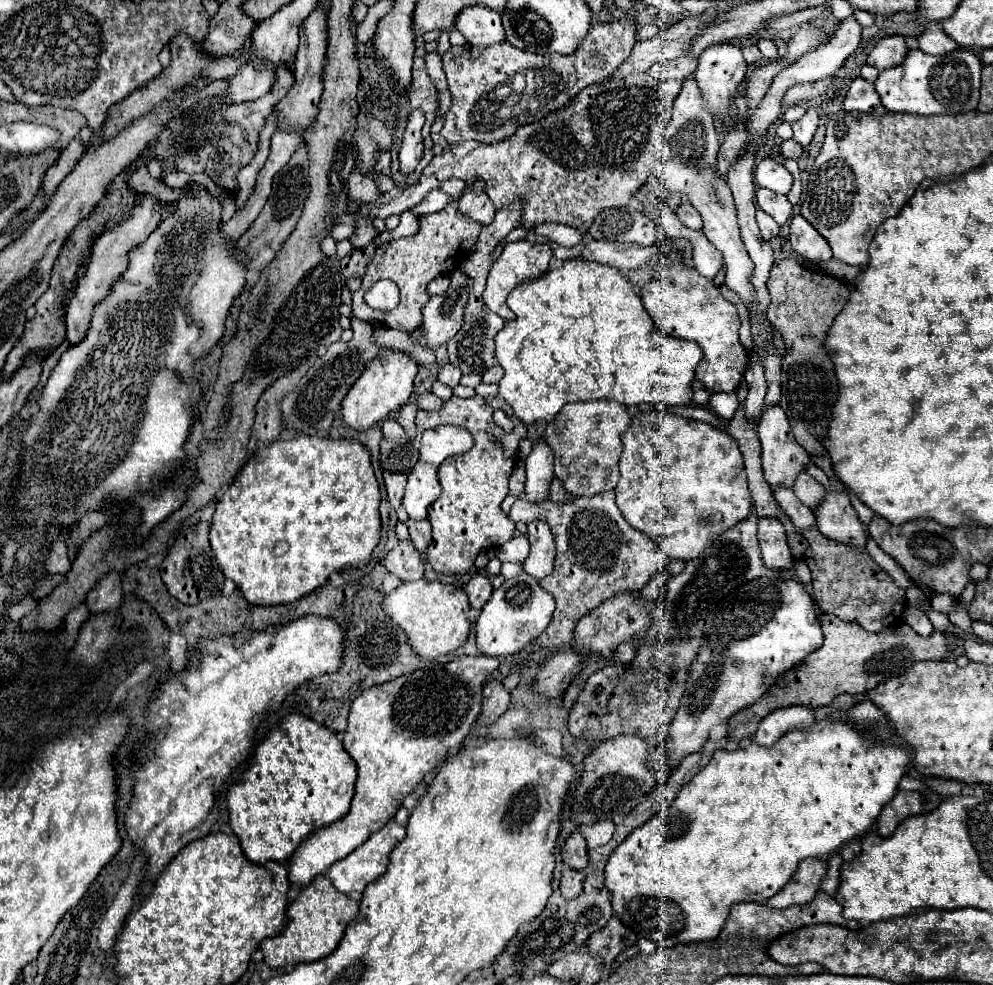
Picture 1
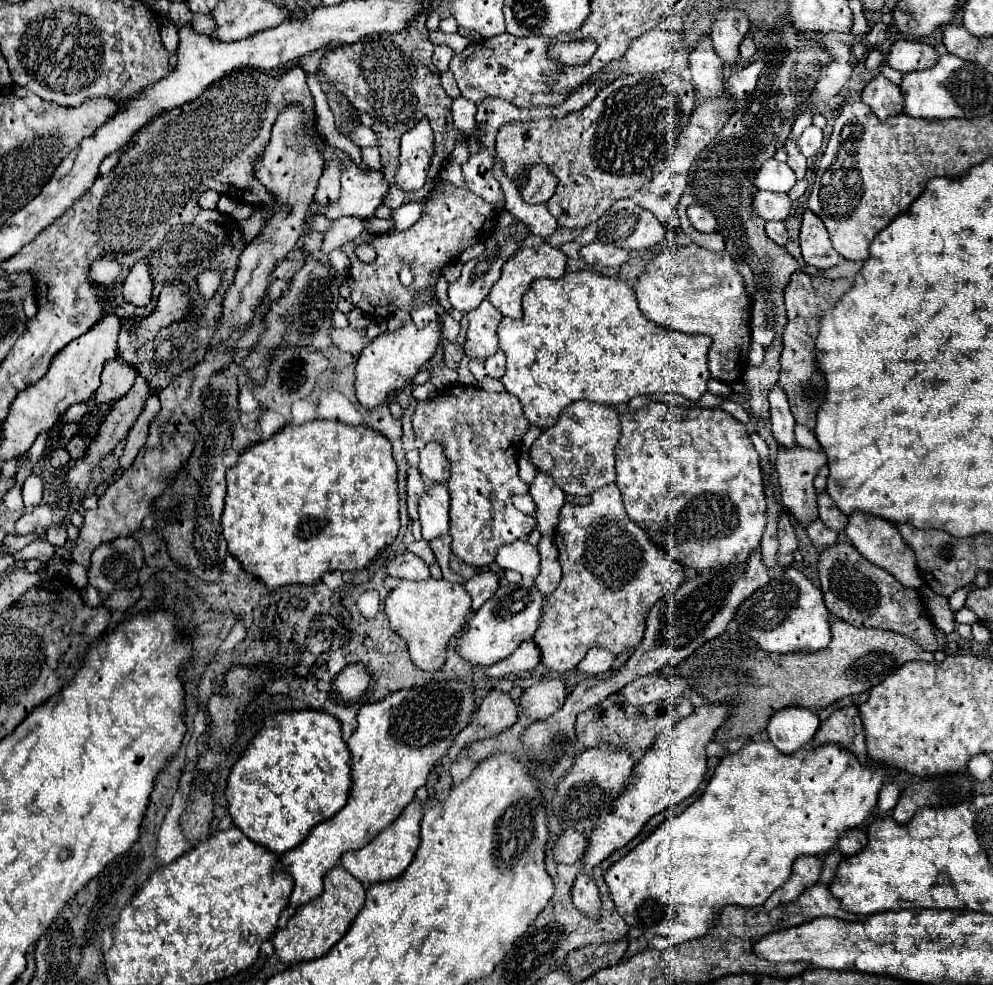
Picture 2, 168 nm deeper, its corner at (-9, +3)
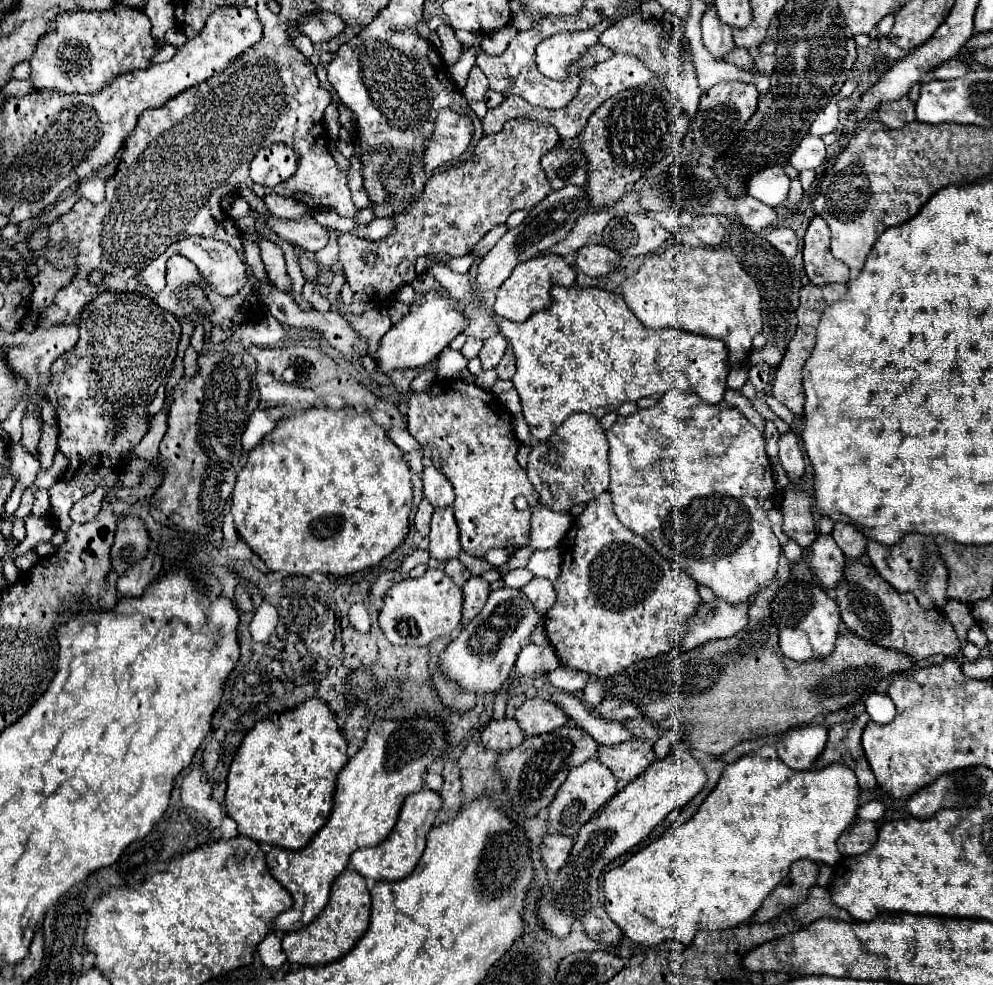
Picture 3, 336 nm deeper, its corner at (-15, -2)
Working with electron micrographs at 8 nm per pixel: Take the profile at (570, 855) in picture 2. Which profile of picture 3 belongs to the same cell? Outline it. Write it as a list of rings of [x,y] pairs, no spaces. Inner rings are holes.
[[[546,834],[542,838],[540,846],[540,856],[550,872],[558,872],[560,866],[564,866],[564,860],[568,860],[568,850],[572,848],[572,838],[562,836],[562,834]]]

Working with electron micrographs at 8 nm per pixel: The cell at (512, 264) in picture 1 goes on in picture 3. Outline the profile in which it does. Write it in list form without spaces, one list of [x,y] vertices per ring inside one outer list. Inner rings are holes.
[[[552,254],[546,256],[538,256],[538,258],[530,258],[522,264],[518,264],[514,268],[514,272],[510,274],[510,278],[498,288],[496,292],[496,302],[494,302],[494,312],[510,322],[524,322],[530,318],[530,314],[538,312],[538,310],[546,310],[552,302],[550,296],[550,288],[552,282],[560,284],[560,286],[572,286],[576,280],[576,270],[572,266],[568,266],[564,262],[564,258],[556,258]]]

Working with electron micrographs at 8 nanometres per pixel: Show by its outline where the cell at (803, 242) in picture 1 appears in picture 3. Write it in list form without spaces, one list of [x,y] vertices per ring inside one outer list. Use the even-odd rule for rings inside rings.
[[[816,216],[804,238],[804,268],[812,284],[848,284],[848,266],[836,260],[830,252],[830,230],[828,224]]]

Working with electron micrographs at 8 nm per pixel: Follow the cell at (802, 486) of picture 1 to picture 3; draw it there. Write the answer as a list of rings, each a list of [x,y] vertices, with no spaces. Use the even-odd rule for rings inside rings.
[[[836,522],[832,538],[836,540],[846,558],[862,558],[866,554],[866,536],[856,526]]]

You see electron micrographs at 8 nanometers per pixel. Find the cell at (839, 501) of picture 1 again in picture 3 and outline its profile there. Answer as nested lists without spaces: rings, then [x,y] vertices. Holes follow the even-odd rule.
[[[906,534],[902,542],[896,546],[884,546],[884,544],[868,540],[868,558],[872,560],[872,566],[876,568],[876,572],[888,584],[892,584],[896,592],[912,592],[924,610],[932,610],[932,608],[940,610],[946,606],[948,568],[944,560],[940,558],[940,548],[932,536]]]

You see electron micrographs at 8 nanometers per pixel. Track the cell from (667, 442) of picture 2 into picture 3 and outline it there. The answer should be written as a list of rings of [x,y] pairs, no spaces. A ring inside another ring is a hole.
[[[666,392],[660,402],[652,408],[646,410],[638,410],[636,414],[630,416],[618,416],[618,420],[614,422],[614,426],[606,432],[610,450],[608,450],[608,462],[610,462],[610,486],[608,492],[612,494],[612,502],[614,502],[614,512],[618,516],[618,520],[632,530],[634,534],[646,538],[646,542],[660,552],[664,558],[668,558],[672,562],[674,568],[686,572],[694,582],[708,586],[718,598],[722,598],[728,604],[742,604],[742,602],[752,602],[756,598],[756,594],[760,590],[764,590],[778,568],[778,558],[780,558],[780,542],[778,538],[772,534],[770,522],[768,522],[768,510],[774,506],[774,492],[776,492],[776,484],[774,484],[774,470],[772,464],[766,456],[766,442],[764,442],[764,432],[758,430],[752,422],[748,422],[748,418],[744,414],[740,414],[738,408],[728,406],[724,400],[718,404],[708,404],[702,402],[696,394],[686,394],[686,392]]]

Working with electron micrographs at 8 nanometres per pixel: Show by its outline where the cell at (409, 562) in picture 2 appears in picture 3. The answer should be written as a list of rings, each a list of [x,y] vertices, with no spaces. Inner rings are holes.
[[[396,570],[384,572],[384,574],[380,574],[380,576],[370,584],[370,594],[382,598],[382,596],[386,594],[386,590],[388,590],[392,584],[396,584],[398,580],[402,580],[402,574],[400,574],[400,572],[396,572]]]

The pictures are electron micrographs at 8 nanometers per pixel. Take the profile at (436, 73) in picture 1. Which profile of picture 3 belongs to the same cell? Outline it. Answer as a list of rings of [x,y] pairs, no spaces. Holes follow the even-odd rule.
[[[440,24],[436,32],[438,32],[440,40],[442,40],[440,56],[442,56],[442,60],[448,66],[452,66],[460,58],[460,54],[462,54],[462,44],[456,40],[456,34],[454,34],[454,30],[448,24]]]

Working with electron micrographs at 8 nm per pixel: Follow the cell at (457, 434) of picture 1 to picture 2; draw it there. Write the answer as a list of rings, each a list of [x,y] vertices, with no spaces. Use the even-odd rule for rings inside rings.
[[[430,441],[420,449],[418,469],[426,481],[446,483],[450,477],[450,461],[444,455],[444,445],[440,441]]]

